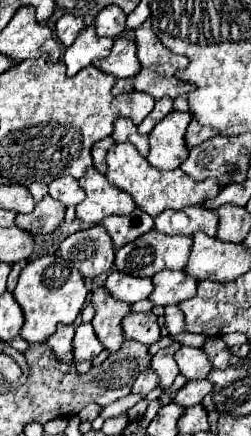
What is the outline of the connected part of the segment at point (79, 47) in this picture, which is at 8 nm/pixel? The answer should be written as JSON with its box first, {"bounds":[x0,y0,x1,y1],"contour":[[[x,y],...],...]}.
{"bounds":[65,25,113,77],"contour":[[[87,25],[87,29],[77,37],[77,41],[65,49],[65,65],[67,65],[67,75],[73,77],[81,69],[97,63],[103,57],[109,57],[113,47],[113,39],[101,39],[95,35],[93,25]]]}

